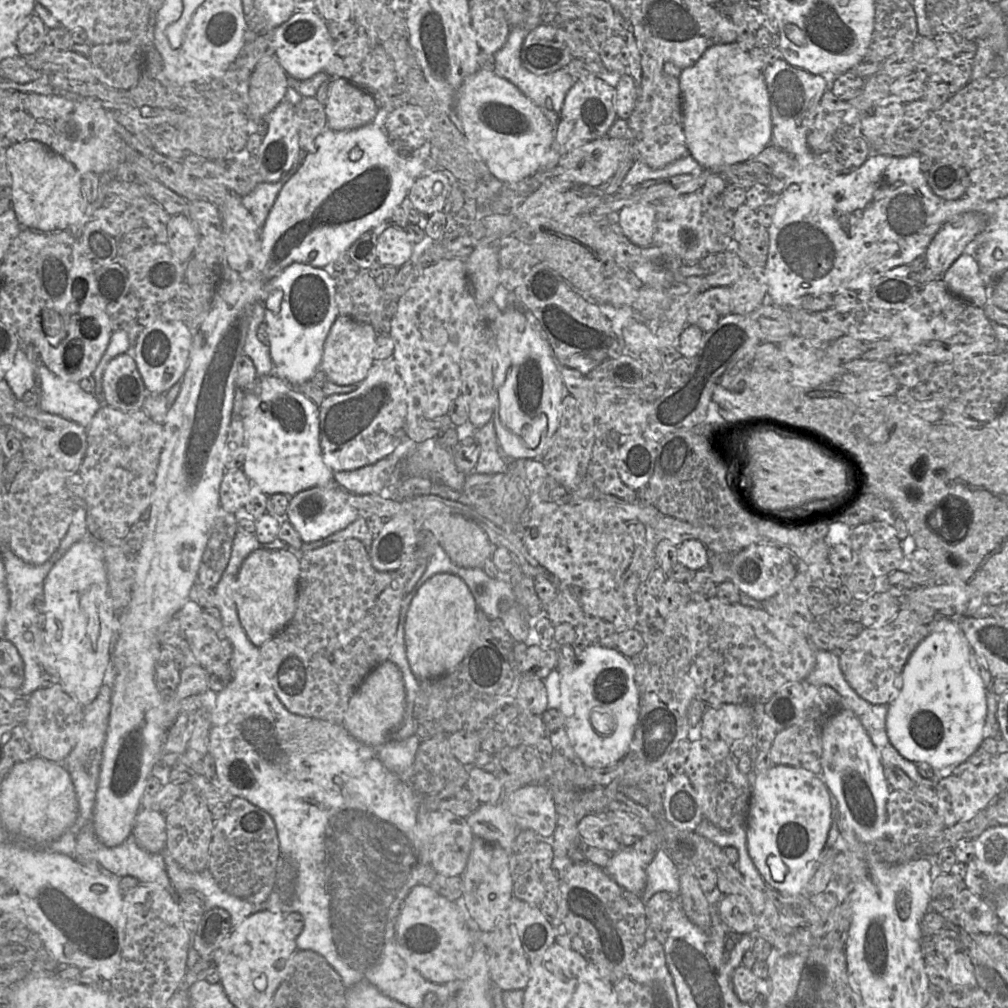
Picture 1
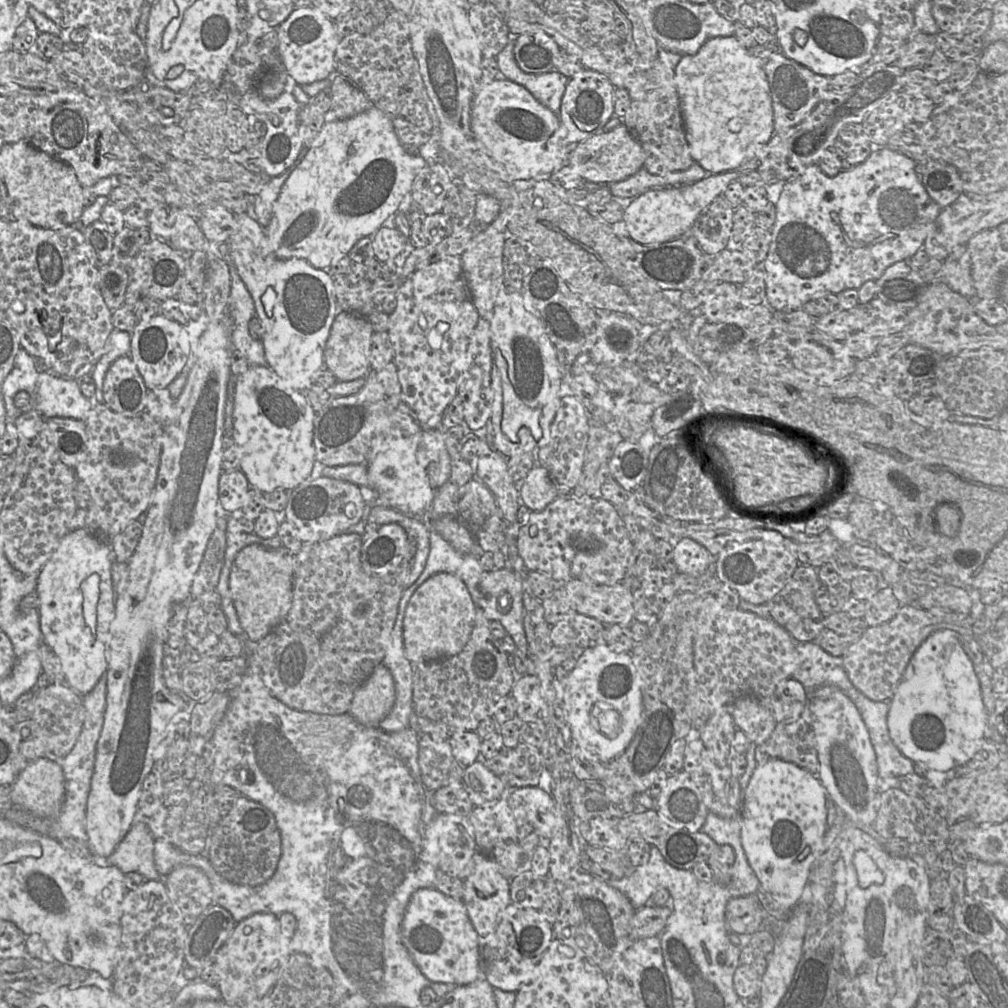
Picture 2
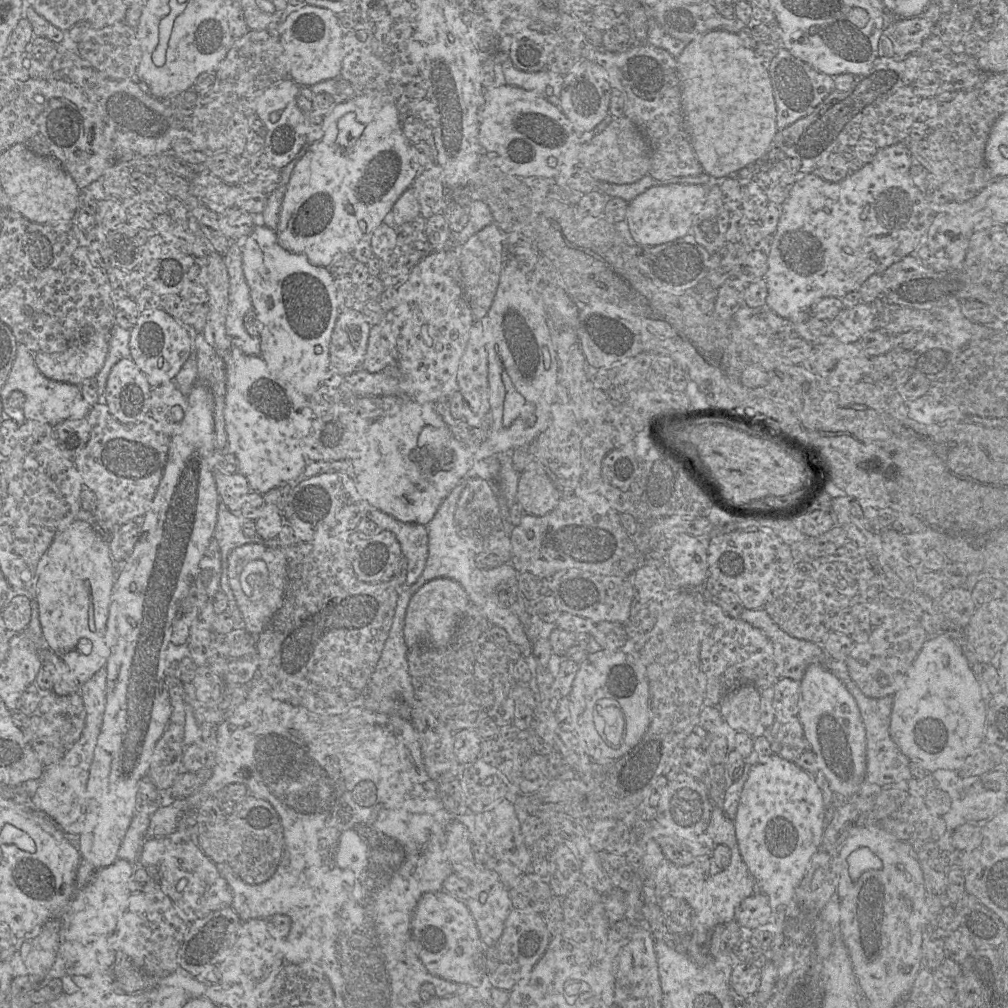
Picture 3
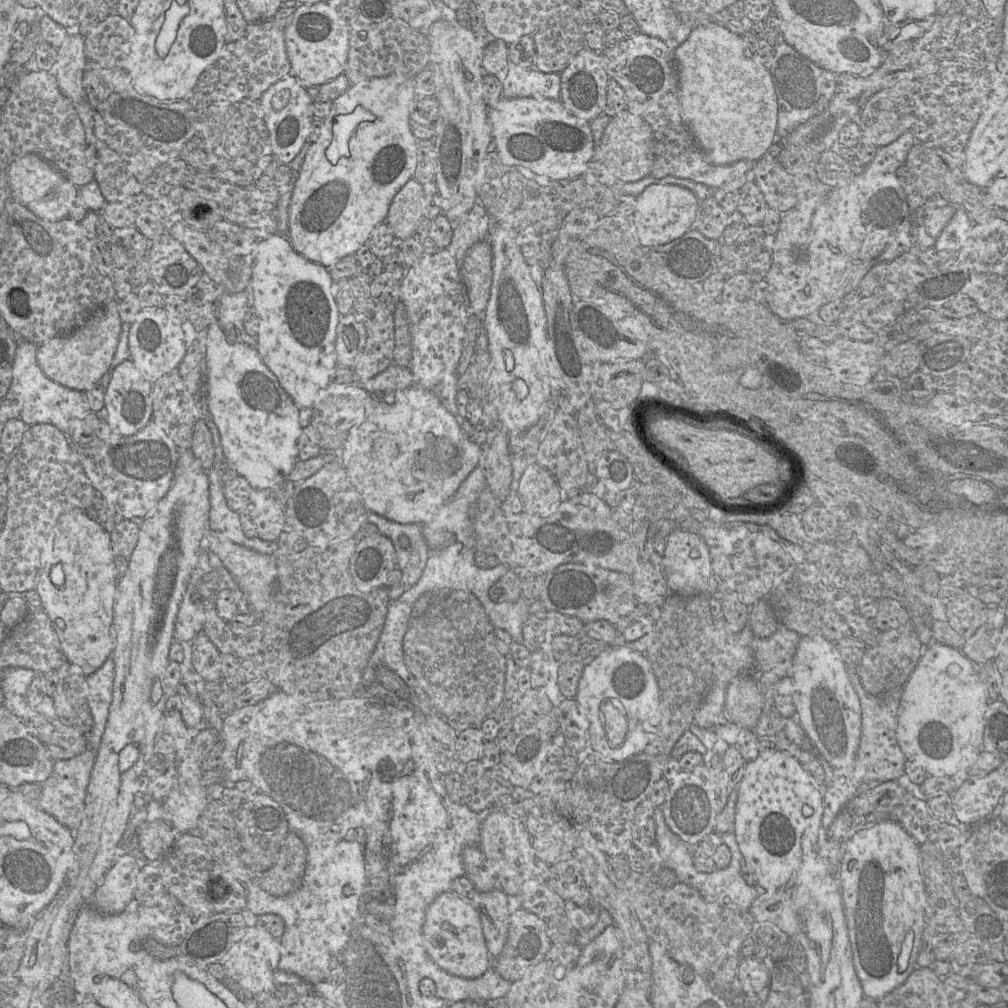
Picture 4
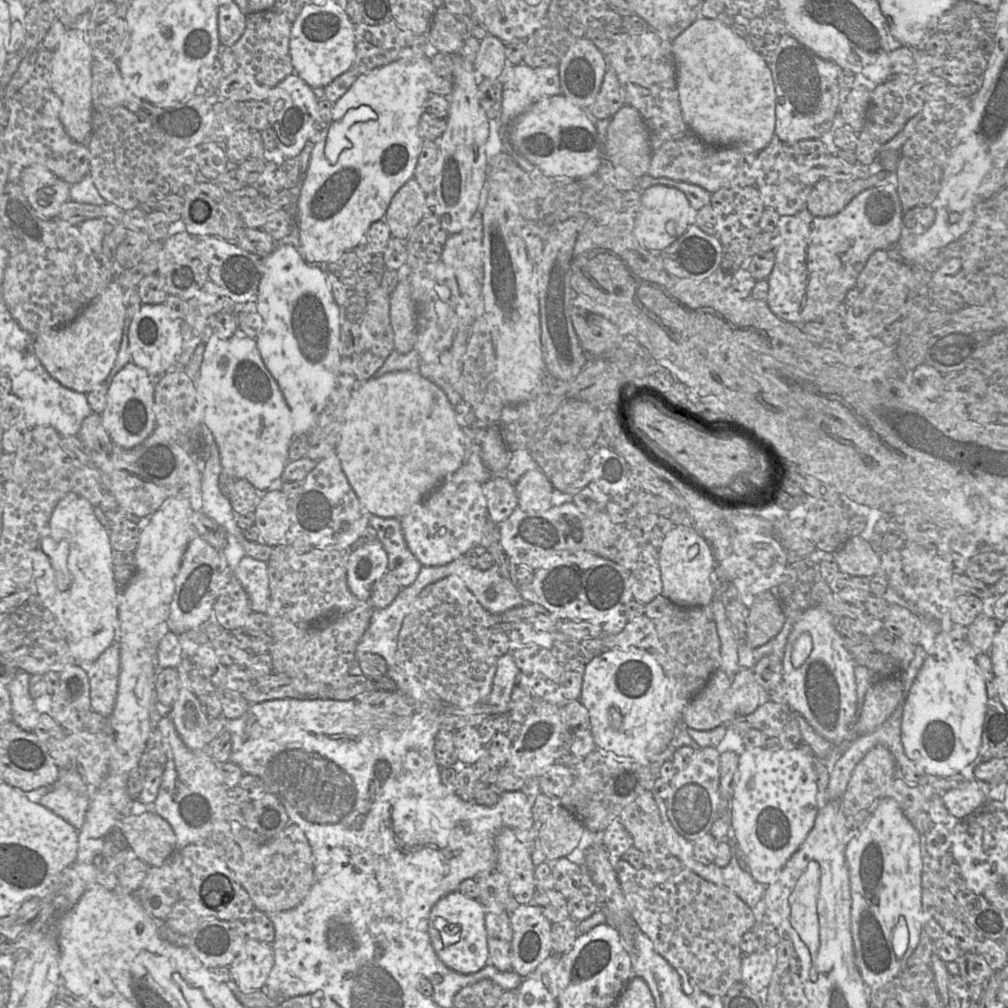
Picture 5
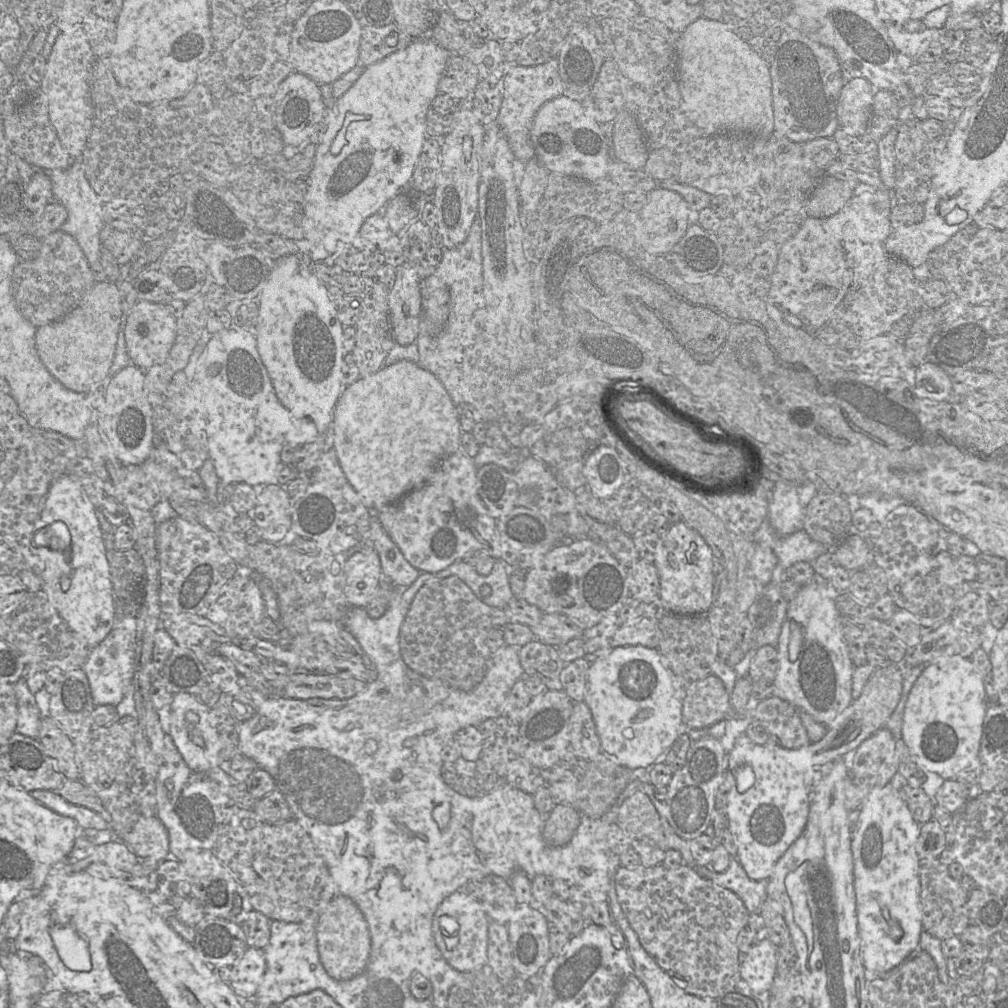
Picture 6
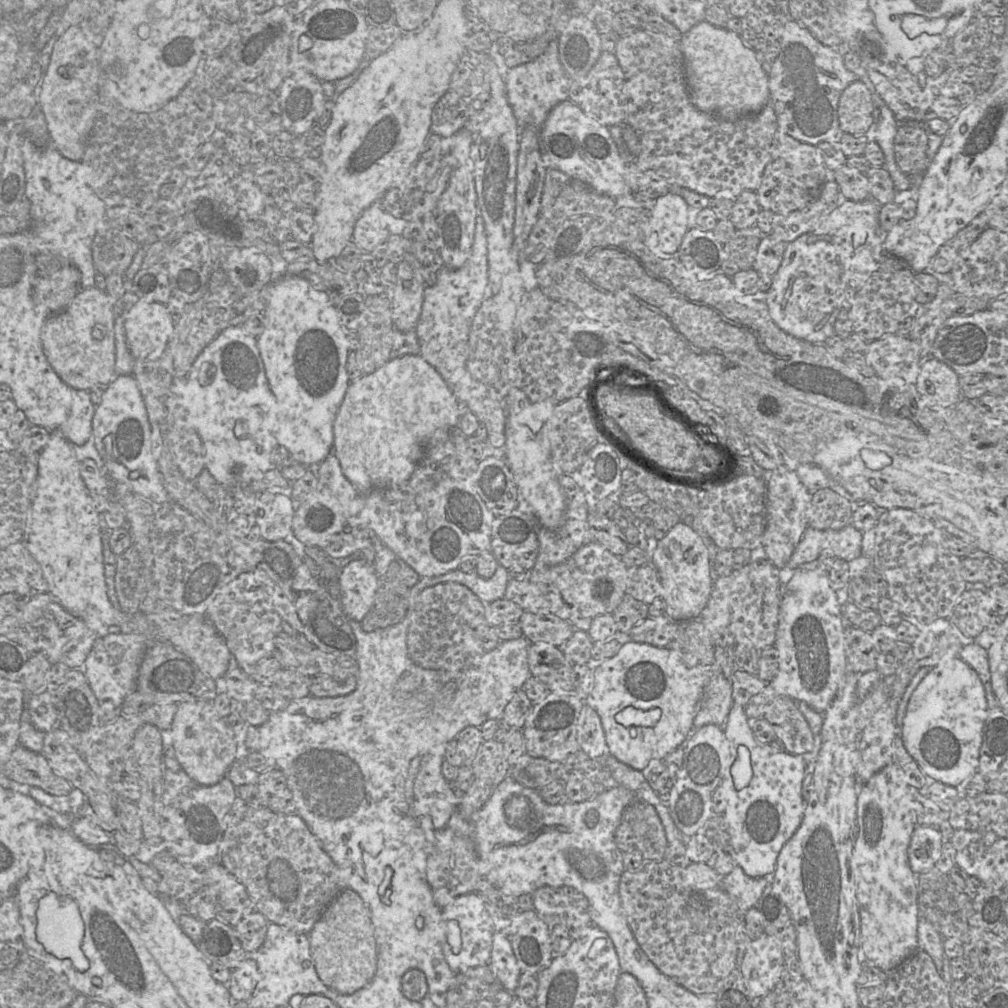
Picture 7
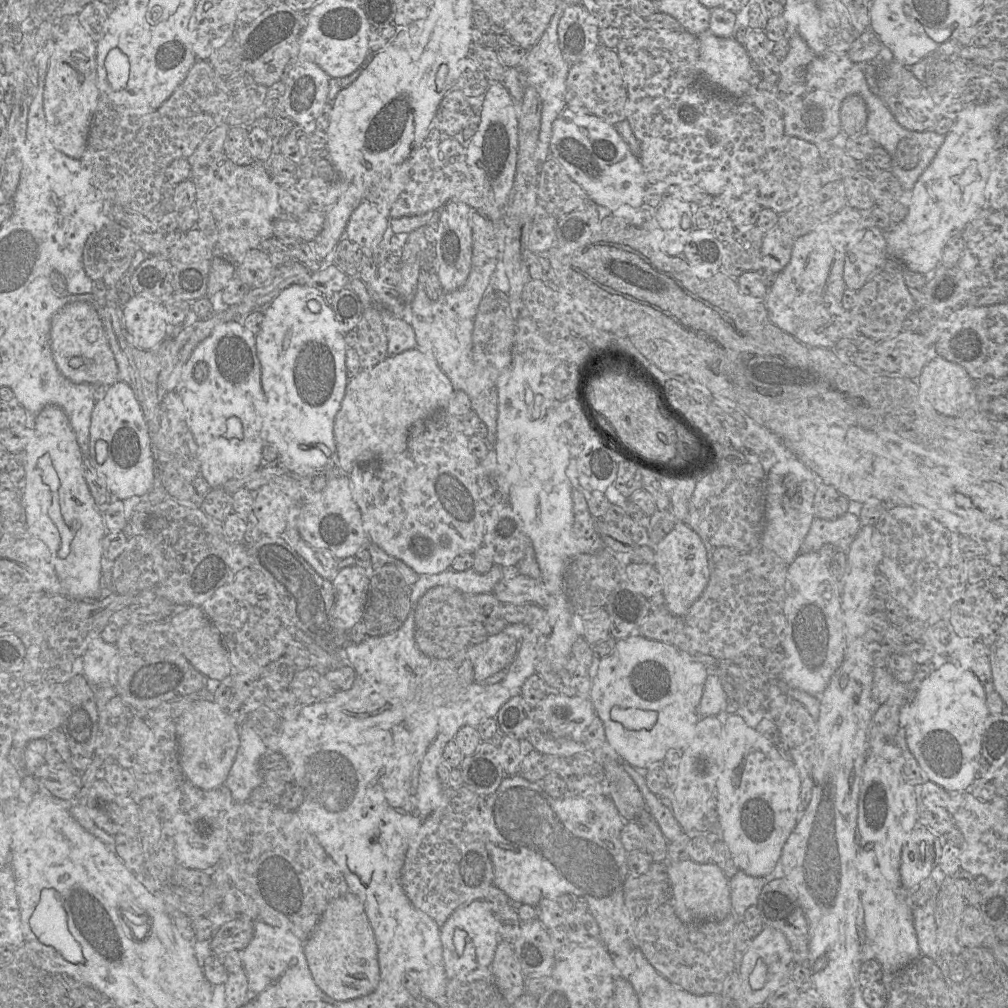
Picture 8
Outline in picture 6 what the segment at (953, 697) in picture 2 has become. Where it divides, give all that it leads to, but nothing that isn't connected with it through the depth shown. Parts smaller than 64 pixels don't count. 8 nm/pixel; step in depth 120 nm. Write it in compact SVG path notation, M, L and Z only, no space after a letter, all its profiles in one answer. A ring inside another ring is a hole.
M940 656L917 678L904 707L902 737L913 761L944 780L951 780L979 756L988 706L983 679L971 659Z

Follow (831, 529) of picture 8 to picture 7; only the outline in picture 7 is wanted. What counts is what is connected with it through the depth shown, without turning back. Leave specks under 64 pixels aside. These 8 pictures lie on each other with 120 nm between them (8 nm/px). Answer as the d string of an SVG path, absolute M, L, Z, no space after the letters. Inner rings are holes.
M852 524L838 530L808 527L784 567L798 569L804 563L817 561L821 554L831 554L850 562L862 556L862 535Z

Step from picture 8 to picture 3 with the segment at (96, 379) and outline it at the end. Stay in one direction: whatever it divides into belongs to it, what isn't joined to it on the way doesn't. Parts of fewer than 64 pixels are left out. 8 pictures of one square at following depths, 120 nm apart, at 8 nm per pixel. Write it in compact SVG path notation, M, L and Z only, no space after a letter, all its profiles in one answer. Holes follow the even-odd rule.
M96 333L81 343L70 346L63 352L35 353L35 362L39 371L47 378L80 386L85 380L95 378L104 365L109 348L110 333Z

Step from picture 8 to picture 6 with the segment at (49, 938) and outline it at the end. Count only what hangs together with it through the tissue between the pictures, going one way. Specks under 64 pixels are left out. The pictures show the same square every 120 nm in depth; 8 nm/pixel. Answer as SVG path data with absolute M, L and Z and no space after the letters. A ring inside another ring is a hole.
M54 924L50 934L59 957L70 970L77 972L91 970L87 943L71 926Z

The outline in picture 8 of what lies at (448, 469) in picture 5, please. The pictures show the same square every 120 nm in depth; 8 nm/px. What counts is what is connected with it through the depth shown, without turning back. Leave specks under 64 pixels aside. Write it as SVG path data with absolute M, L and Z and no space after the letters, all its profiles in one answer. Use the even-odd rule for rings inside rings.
M419 348L387 356L350 379L336 415L334 435L336 467L350 473L374 460L391 459L407 448L411 429L418 422L445 409L455 389L436 361Z

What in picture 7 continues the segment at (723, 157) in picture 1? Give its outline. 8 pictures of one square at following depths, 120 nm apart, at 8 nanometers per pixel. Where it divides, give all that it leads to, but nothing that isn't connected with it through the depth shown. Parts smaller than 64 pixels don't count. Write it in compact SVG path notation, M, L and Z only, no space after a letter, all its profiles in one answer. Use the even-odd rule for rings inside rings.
M702 20L682 34L679 45L684 63L686 85L692 103L700 111L715 115L722 120L735 120L756 113L770 103L768 74L761 65L758 52L749 47L740 34Z

